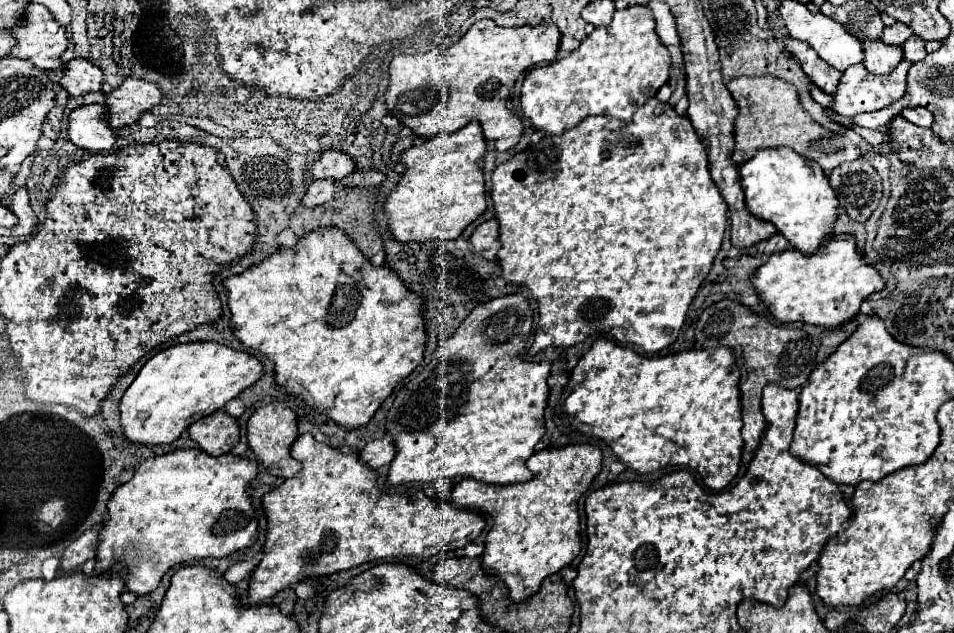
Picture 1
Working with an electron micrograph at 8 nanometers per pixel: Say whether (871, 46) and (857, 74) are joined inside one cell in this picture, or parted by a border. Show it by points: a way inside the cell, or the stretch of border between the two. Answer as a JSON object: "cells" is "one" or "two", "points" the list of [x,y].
{"cells":"two","points":[[863,63],[866,66],[866,69],[868,69],[868,71],[870,73],[873,73],[874,75],[889,75],[900,64],[900,61],[903,60]]}

